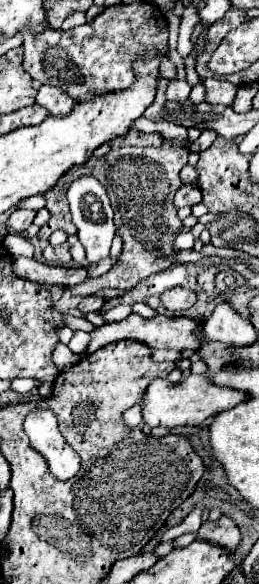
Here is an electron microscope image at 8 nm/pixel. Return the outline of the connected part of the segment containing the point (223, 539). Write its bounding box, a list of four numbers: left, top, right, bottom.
[196,517,242,553]

